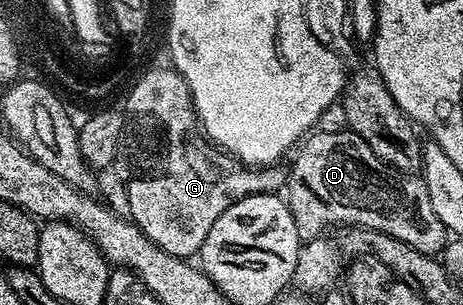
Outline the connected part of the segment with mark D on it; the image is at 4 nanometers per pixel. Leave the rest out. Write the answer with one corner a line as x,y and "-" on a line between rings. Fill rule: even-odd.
317,130
296,152
293,169
288,169
283,185
283,199
295,218
295,230
302,241
320,237
324,233
321,231
332,224
358,224
364,230
382,232
426,254
440,253
446,247
447,230
435,218
424,179
386,166
359,134

